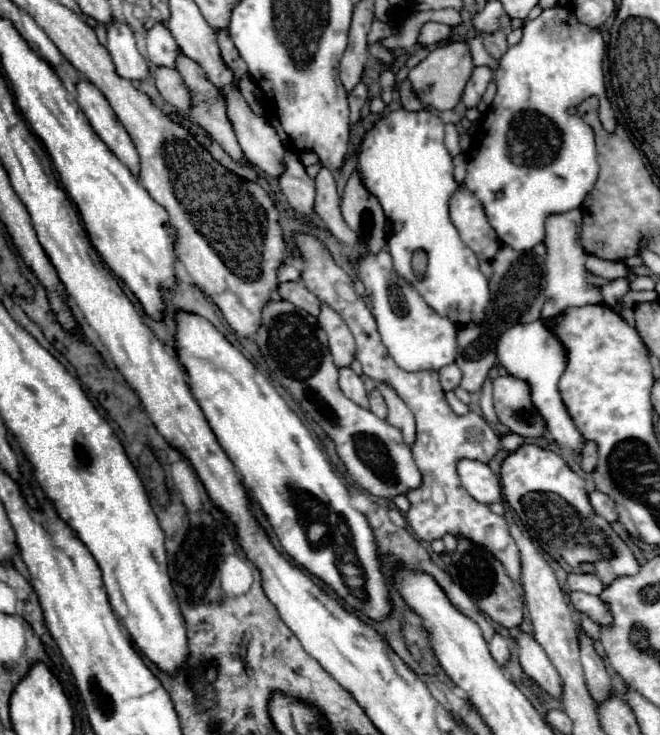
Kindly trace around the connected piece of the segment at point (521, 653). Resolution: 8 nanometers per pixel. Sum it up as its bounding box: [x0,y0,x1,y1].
[516,632,562,700]

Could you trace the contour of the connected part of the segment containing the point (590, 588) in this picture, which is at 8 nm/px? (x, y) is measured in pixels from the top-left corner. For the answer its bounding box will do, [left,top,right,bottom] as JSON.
[568,574,604,594]

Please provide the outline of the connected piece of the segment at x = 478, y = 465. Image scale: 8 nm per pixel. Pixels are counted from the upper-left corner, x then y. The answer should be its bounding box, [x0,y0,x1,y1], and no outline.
[458,460,502,506]

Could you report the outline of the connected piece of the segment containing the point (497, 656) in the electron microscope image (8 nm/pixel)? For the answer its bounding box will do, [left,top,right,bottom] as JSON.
[490,634,510,666]

